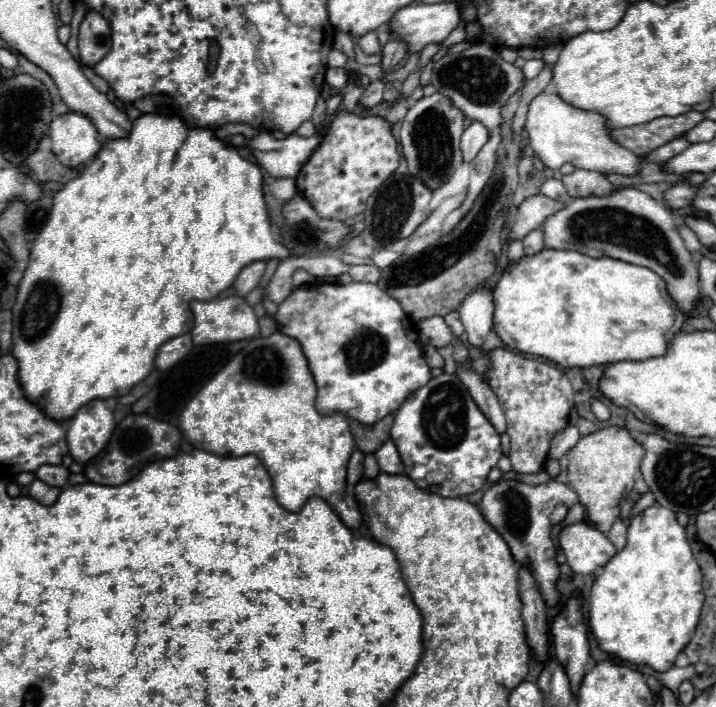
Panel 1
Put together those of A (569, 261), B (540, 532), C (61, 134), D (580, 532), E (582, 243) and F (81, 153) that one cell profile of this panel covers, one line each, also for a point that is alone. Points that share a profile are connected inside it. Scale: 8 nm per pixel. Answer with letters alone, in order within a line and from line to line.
A
B
C F
D
E

